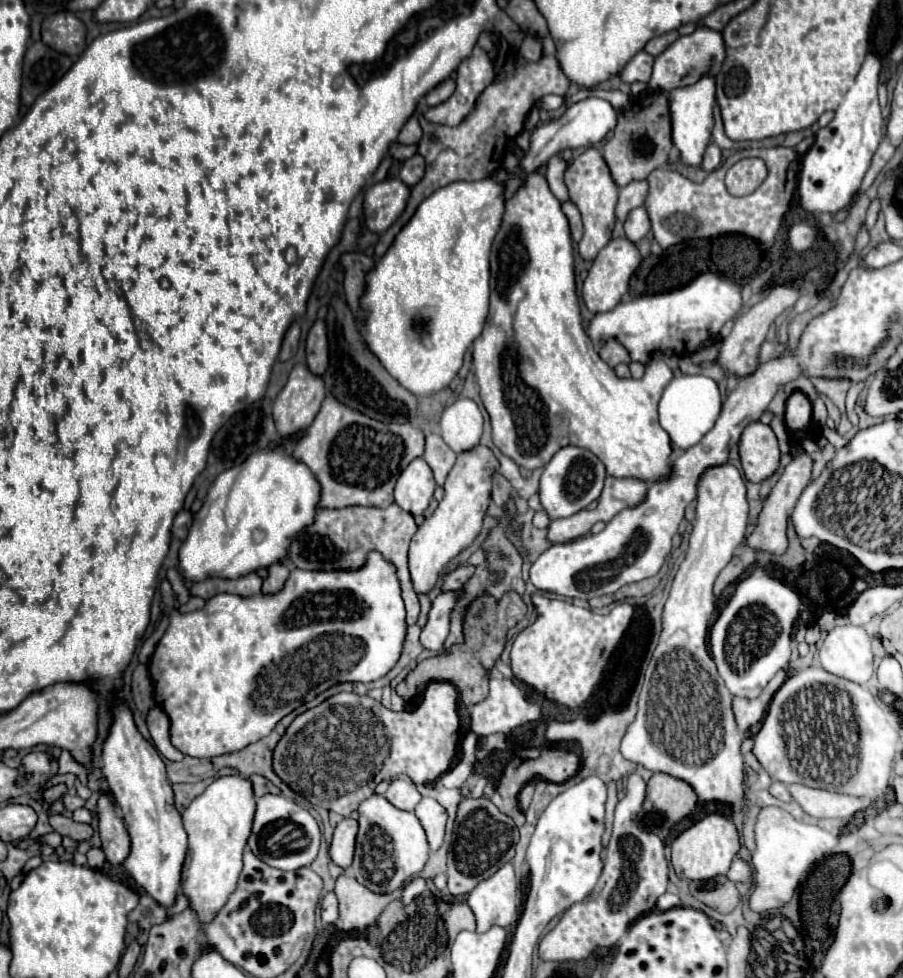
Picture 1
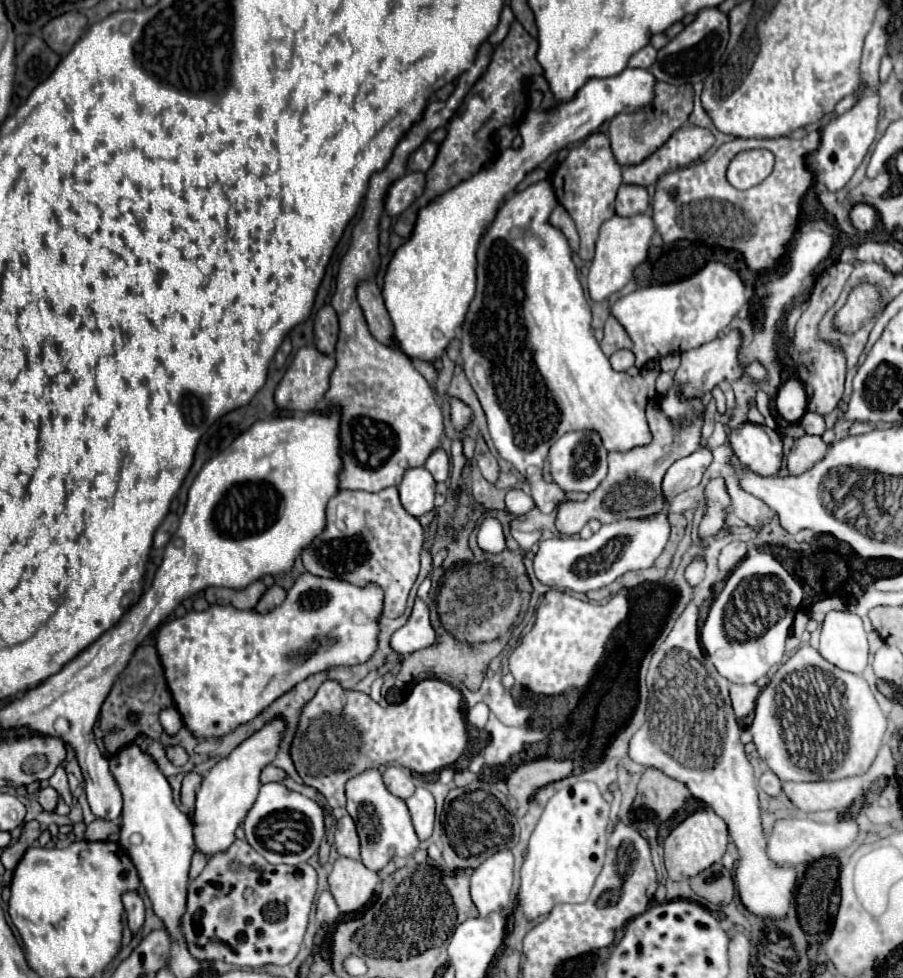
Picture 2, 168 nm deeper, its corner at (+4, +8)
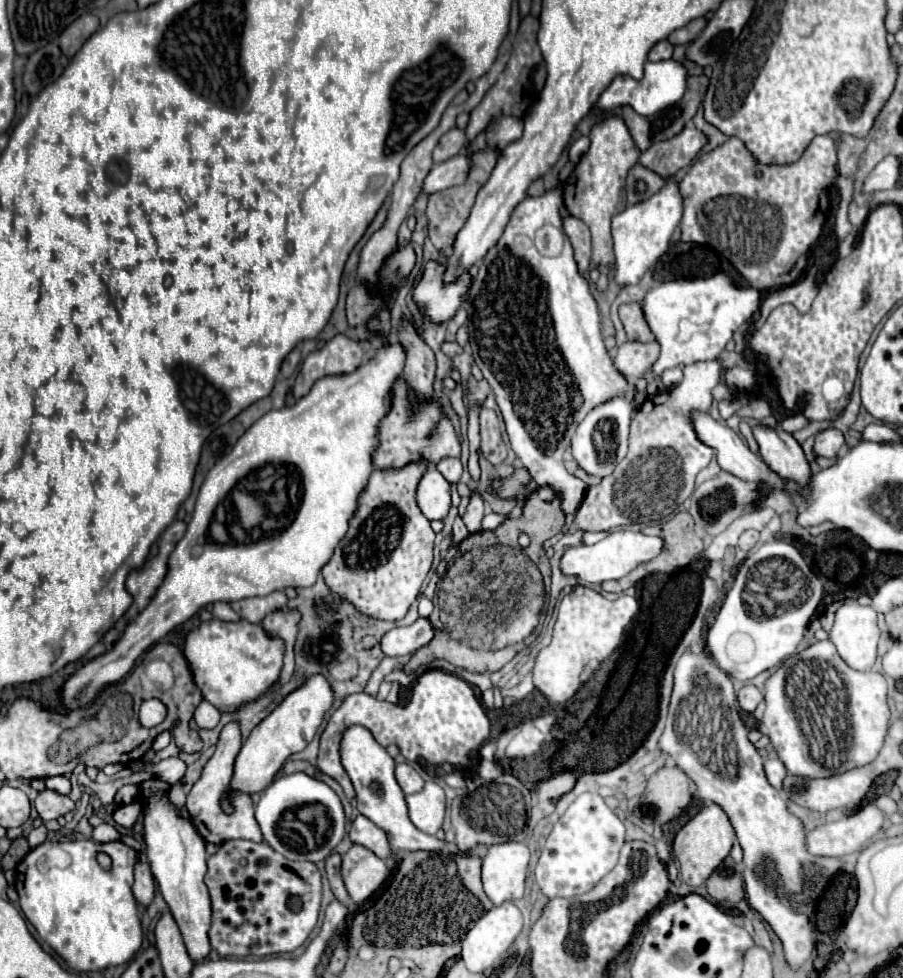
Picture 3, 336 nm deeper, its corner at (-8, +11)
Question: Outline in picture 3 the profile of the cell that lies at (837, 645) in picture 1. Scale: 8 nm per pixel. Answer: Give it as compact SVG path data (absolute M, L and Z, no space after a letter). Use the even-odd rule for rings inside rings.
M857 602L843 604L835 614L829 640L853 670L871 670L879 642L877 612Z

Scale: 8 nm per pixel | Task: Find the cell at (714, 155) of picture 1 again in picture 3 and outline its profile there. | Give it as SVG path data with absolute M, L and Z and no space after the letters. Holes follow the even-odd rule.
M689 122L681 134L675 134L665 142L655 142L649 150L645 150L639 158L639 164L657 172L661 178L669 178L677 170L689 166L703 144L705 136L695 128L693 122Z

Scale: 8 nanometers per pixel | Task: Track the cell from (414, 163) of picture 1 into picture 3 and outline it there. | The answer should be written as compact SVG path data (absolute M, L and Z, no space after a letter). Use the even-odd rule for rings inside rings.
M453 128L447 134L443 134L443 138L439 140L435 152L433 152L433 162L445 162L449 158L453 158L457 152L463 152L467 146L467 138L465 138L465 130L461 128Z

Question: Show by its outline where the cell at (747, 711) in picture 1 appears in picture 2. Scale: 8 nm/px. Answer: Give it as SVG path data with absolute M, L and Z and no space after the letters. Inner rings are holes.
M731 685L731 701L737 719L747 717L755 709L759 691L761 691L759 685Z

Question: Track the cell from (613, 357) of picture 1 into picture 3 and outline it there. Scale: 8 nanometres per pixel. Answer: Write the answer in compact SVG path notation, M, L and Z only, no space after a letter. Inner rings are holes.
M629 302L619 306L619 316L621 322L627 330L629 340L639 340L639 342L653 342L653 332L649 330L649 324L645 322L645 314L641 310L641 302Z

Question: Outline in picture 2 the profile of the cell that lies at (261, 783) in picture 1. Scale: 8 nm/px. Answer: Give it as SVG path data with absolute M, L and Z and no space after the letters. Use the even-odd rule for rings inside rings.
M267 765L263 771L261 771L261 783L269 783L269 781L283 781L287 775L285 771L273 767L273 765Z

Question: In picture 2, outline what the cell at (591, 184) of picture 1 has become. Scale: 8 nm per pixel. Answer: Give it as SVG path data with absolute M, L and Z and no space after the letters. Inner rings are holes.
M591 133L581 145L569 149L567 159L557 167L553 175L553 187L559 203L569 211L577 225L581 237L579 257L583 261L591 261L599 227L603 221L615 215L615 195L621 187L621 167L611 153L609 139L603 133Z

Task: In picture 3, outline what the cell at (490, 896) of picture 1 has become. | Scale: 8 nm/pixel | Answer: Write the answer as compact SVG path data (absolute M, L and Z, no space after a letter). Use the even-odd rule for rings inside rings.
M523 842L489 846L483 858L483 888L495 906L523 898L529 858L529 848Z

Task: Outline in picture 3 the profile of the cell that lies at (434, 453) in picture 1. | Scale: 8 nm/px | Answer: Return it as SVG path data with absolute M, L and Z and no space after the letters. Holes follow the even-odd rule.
M443 458L439 464L437 464L437 470L445 476L447 482L459 482L461 478L461 472L463 472L463 466L461 466L461 460L459 458Z

